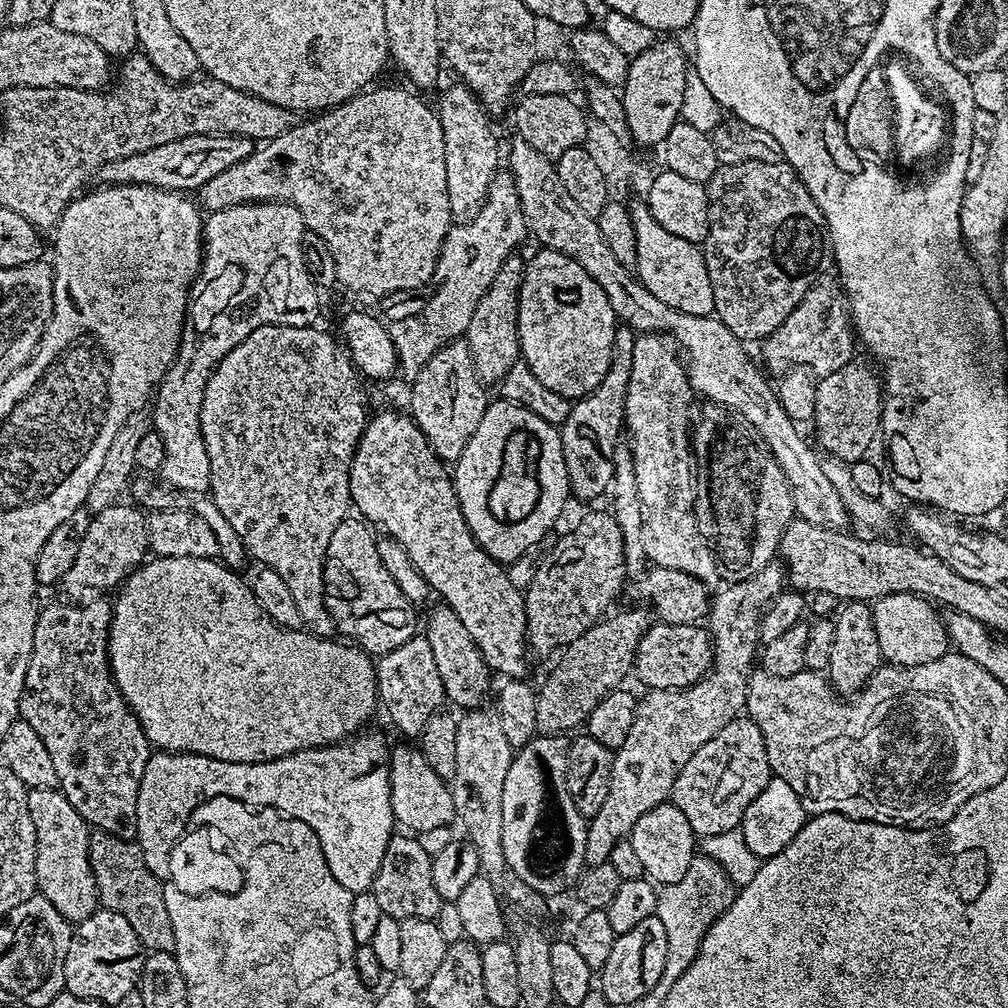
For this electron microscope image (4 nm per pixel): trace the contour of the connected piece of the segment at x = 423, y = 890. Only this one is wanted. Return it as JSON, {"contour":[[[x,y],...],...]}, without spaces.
{"contour":[[[412,834],[393,835],[386,846],[386,854],[382,858],[382,866],[374,878],[371,891],[378,898],[378,906],[382,906],[385,916],[395,920],[435,920],[440,913],[442,903],[438,890],[434,890],[434,874],[432,858],[420,845],[419,839]]]}

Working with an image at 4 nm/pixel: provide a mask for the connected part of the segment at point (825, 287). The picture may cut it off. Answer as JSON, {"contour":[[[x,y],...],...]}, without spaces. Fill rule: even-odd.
{"contour":[[[825,274],[816,281],[814,287],[798,302],[798,306],[763,341],[763,367],[776,375],[783,377],[785,372],[807,369],[813,377],[819,378],[834,374],[834,370],[842,370],[853,359],[852,340],[854,344],[854,329],[850,319],[850,305],[848,297],[839,281],[831,275]]]}

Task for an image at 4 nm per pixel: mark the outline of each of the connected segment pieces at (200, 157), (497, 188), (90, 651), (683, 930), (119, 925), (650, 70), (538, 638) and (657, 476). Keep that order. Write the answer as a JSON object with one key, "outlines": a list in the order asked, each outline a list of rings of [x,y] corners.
{"outlines":[[[[187,136],[166,146],[158,146],[154,150],[142,150],[138,154],[124,156],[121,160],[109,160],[103,165],[102,172],[112,186],[121,184],[147,184],[150,188],[163,188],[169,192],[187,193],[187,188],[198,190],[201,185],[208,184],[210,178],[218,178],[218,174],[228,172],[236,164],[242,164],[253,155],[254,142],[245,136]]],[[[508,170],[497,171],[488,196],[472,219],[453,223],[452,229],[448,231],[436,267],[436,293],[417,312],[390,324],[398,360],[402,372],[404,368],[408,378],[415,377],[430,362],[430,358],[434,358],[434,354],[441,352],[448,344],[459,341],[467,333],[484,296],[492,288],[492,283],[504,264],[515,253],[512,251],[523,242],[524,236],[526,237],[524,211],[520,208],[520,198],[512,173]]],[[[103,599],[96,600],[93,604],[83,606],[71,606],[69,603],[48,608],[39,613],[36,618],[36,629],[34,630],[34,646],[32,647],[32,657],[30,666],[26,670],[24,679],[24,693],[20,695],[19,719],[28,723],[42,738],[42,743],[46,750],[50,752],[50,758],[53,759],[53,765],[56,775],[58,775],[58,788],[72,806],[81,814],[93,829],[104,833],[105,835],[120,836],[123,840],[135,839],[137,832],[137,802],[138,790],[141,789],[142,774],[145,773],[146,762],[152,755],[152,748],[148,742],[148,736],[140,729],[140,720],[133,715],[131,708],[125,703],[123,696],[116,689],[116,681],[112,678],[110,667],[110,657],[108,655],[108,638],[110,635],[110,625],[112,623],[112,614],[109,605]]],[[[707,858],[693,861],[691,870],[681,882],[665,884],[657,891],[656,915],[666,931],[664,977],[667,981],[680,979],[689,968],[690,962],[697,956],[702,938],[721,914],[731,907],[735,893],[732,881]]],[[[97,910],[90,918],[75,925],[72,941],[66,950],[64,963],[64,986],[70,993],[83,1000],[102,1002],[115,1006],[126,994],[137,991],[146,950],[140,945],[138,934],[122,914]]],[[[672,38],[657,39],[642,54],[631,57],[628,77],[622,85],[622,101],[629,137],[644,148],[659,149],[666,134],[680,120],[682,93],[686,90],[686,78],[690,71],[690,60]]],[[[611,511],[592,512],[560,544],[560,553],[541,567],[524,596],[528,612],[528,643],[531,651],[548,656],[559,648],[567,649],[584,638],[589,630],[605,619],[607,608],[616,600],[620,587],[626,581],[623,532]]],[[[640,334],[637,337],[637,340],[631,341],[630,344],[632,369],[628,379],[628,397],[624,415],[628,432],[632,434],[630,447],[635,462],[638,494],[641,500],[641,540],[645,546],[645,554],[657,568],[678,570],[700,580],[705,586],[713,586],[712,584],[722,580],[722,576],[716,567],[716,555],[712,552],[712,545],[700,533],[696,521],[694,440],[690,435],[694,428],[694,419],[692,420],[694,393],[692,384],[688,380],[686,364],[678,355],[677,349],[663,335]]]]}

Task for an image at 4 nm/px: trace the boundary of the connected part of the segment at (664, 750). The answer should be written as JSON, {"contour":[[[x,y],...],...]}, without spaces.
{"contour":[[[772,570],[751,580],[737,580],[727,585],[729,588],[710,604],[710,635],[714,649],[714,670],[704,679],[693,684],[691,688],[679,690],[652,690],[645,700],[639,701],[636,717],[628,735],[628,741],[615,749],[612,758],[612,777],[610,778],[610,794],[606,802],[602,802],[602,810],[591,817],[586,838],[586,861],[589,865],[609,863],[609,856],[617,843],[623,841],[631,833],[632,828],[650,810],[657,808],[671,797],[672,787],[678,774],[690,758],[710,738],[714,738],[732,720],[737,719],[745,711],[748,703],[748,678],[754,671],[752,659],[757,659],[760,639],[760,620],[766,609],[781,595],[780,580]]]}

